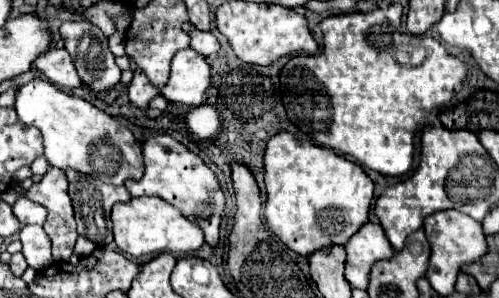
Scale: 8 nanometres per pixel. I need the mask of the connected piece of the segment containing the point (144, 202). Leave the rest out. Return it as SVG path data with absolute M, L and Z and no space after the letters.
M157 196L131 198L129 202L119 202L111 212L115 244L131 256L145 256L151 252L195 252L203 244L203 232L191 220L185 220L177 208Z

